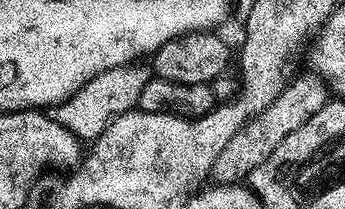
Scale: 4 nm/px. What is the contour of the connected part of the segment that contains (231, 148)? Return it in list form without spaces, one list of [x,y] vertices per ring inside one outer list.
[[[315,71],[301,74],[296,81],[295,78],[288,80],[283,93],[274,103],[259,113],[258,117],[254,117],[237,135],[233,135],[233,139],[229,139],[225,151],[221,151],[221,155],[217,155],[213,163],[210,180],[216,186],[239,185],[246,182],[251,172],[261,167],[261,163],[265,163],[265,159],[269,159],[273,151],[277,151],[285,135],[293,135],[297,127],[309,123],[309,119],[313,119],[313,115],[317,115],[317,111],[321,111],[321,107],[327,105],[329,100],[327,87],[329,89],[328,82]]]

